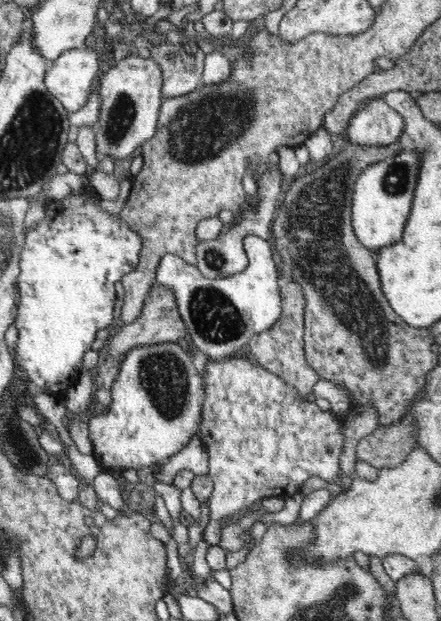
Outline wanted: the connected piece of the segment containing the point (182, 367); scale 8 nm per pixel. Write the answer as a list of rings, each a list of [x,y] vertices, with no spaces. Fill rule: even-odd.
[[[156,346],[146,350],[134,350],[122,364],[122,370],[118,374],[118,380],[114,382],[112,396],[114,396],[114,408],[106,416],[92,418],[86,414],[88,428],[90,428],[90,440],[94,444],[94,458],[106,468],[106,470],[126,470],[134,468],[138,470],[156,470],[156,466],[166,464],[176,454],[180,454],[192,438],[200,438],[202,428],[202,410],[206,400],[206,386],[202,386],[204,378],[192,364],[192,356],[186,354],[180,346]]]

